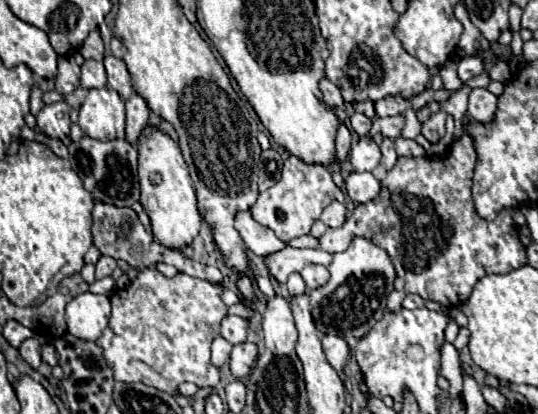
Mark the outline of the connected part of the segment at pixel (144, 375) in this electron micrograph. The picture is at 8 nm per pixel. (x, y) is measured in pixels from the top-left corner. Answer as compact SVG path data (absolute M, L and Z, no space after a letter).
M144 268L122 290L116 290L112 300L112 316L108 328L102 332L98 346L104 348L108 366L114 370L114 378L120 382L142 382L168 394L174 394L182 382L194 382L202 386L218 386L220 370L210 364L210 344L220 334L220 322L228 312L222 300L222 286L202 278L194 278L178 272L174 278L166 278L156 268Z

